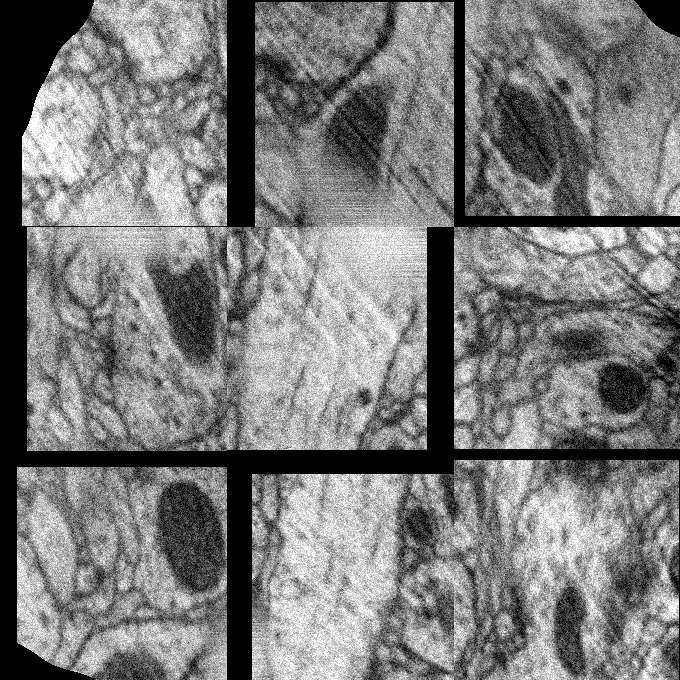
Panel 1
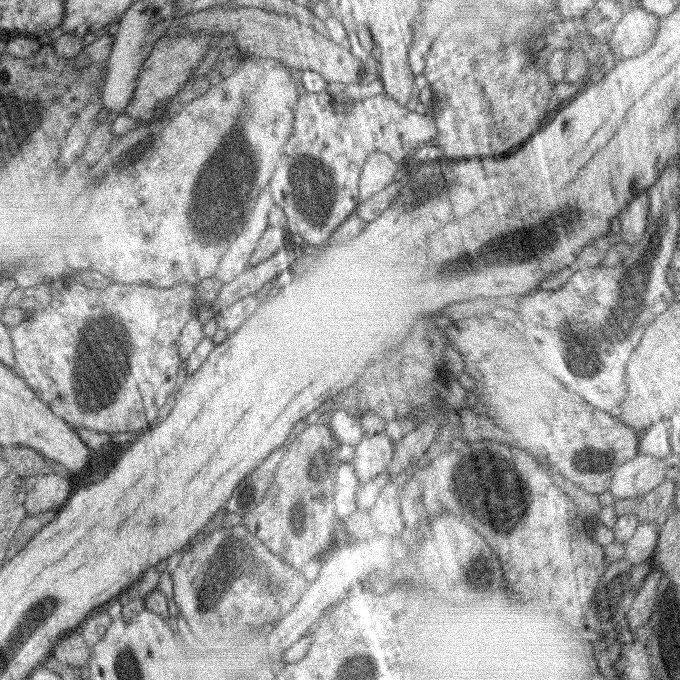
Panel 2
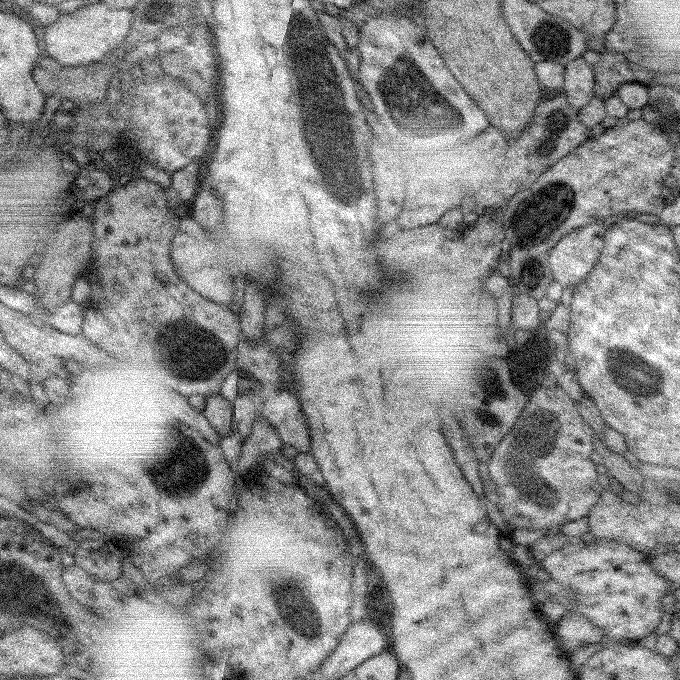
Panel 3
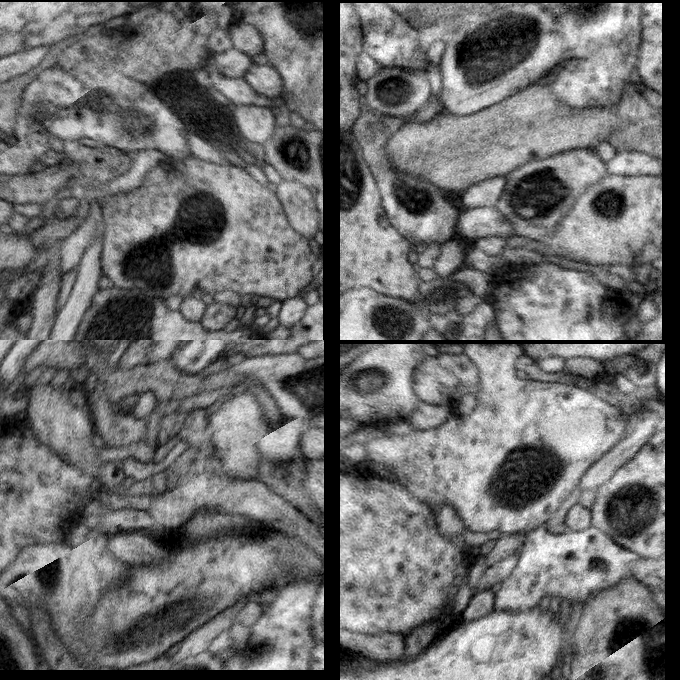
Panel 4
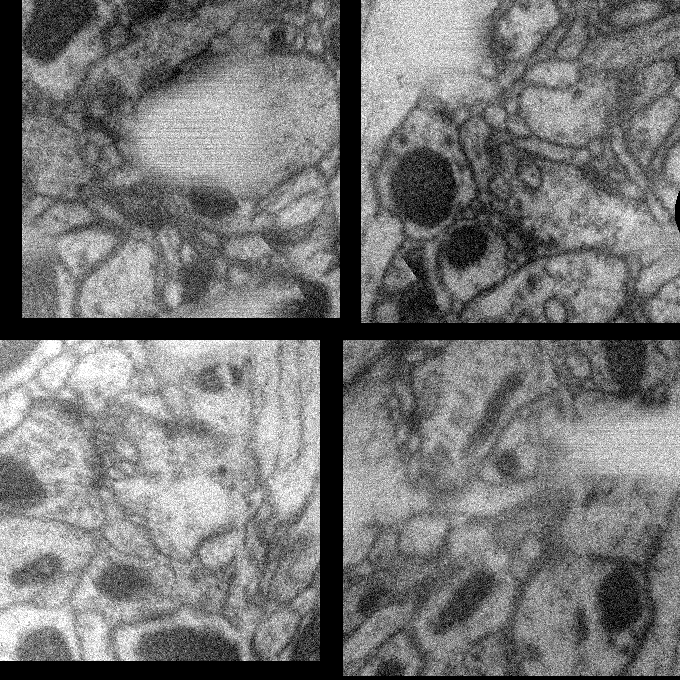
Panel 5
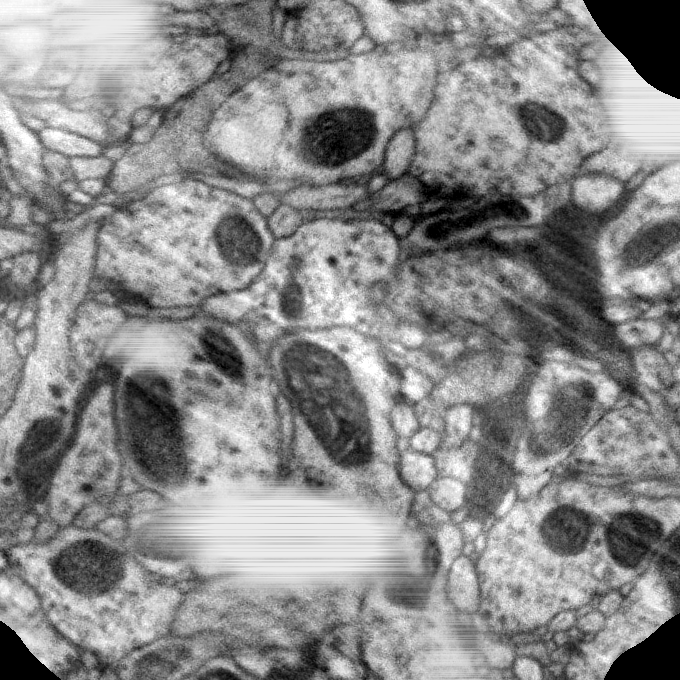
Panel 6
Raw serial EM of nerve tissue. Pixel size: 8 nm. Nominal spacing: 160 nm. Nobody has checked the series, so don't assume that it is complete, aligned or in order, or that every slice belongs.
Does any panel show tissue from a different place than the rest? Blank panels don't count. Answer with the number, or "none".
5

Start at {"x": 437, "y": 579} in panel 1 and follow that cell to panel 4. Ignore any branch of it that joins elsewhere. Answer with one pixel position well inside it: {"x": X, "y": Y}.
{"x": 95, "y": 102}

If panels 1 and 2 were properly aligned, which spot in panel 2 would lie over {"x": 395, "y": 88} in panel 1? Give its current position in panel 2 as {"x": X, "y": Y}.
{"x": 490, "y": 191}

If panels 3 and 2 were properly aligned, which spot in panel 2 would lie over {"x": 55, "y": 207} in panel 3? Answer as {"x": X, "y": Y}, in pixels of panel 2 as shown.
{"x": 387, "y": 57}

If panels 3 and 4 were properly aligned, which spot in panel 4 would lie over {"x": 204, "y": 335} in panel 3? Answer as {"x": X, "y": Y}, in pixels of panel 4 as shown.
{"x": 646, "y": 528}

